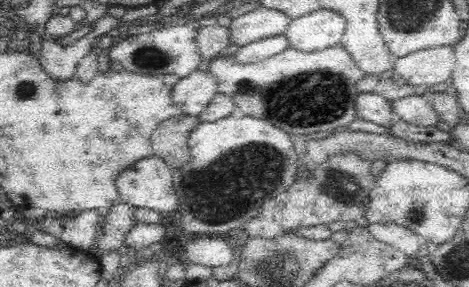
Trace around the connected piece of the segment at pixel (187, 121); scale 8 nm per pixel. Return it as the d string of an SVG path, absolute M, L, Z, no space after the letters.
M182 112L162 122L151 137L154 155L164 159L172 170L184 166L190 160L189 135L199 122L198 117Z

